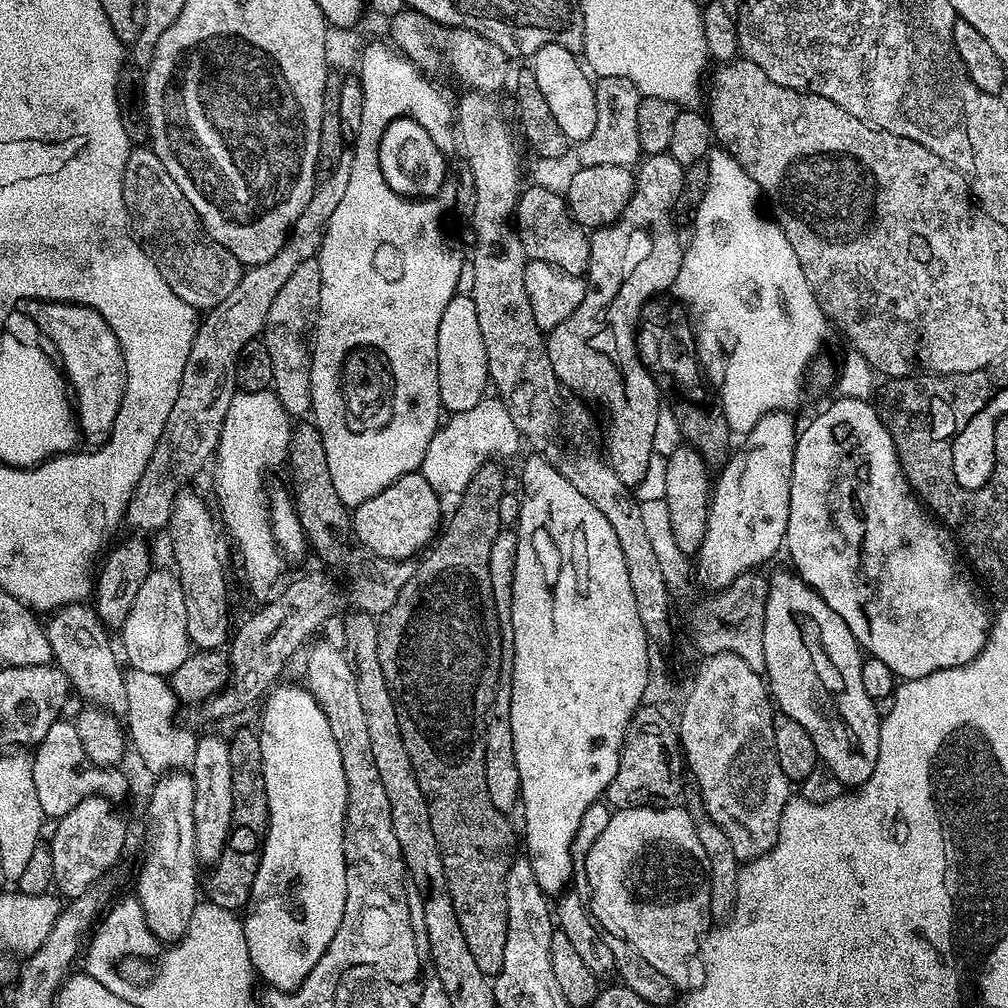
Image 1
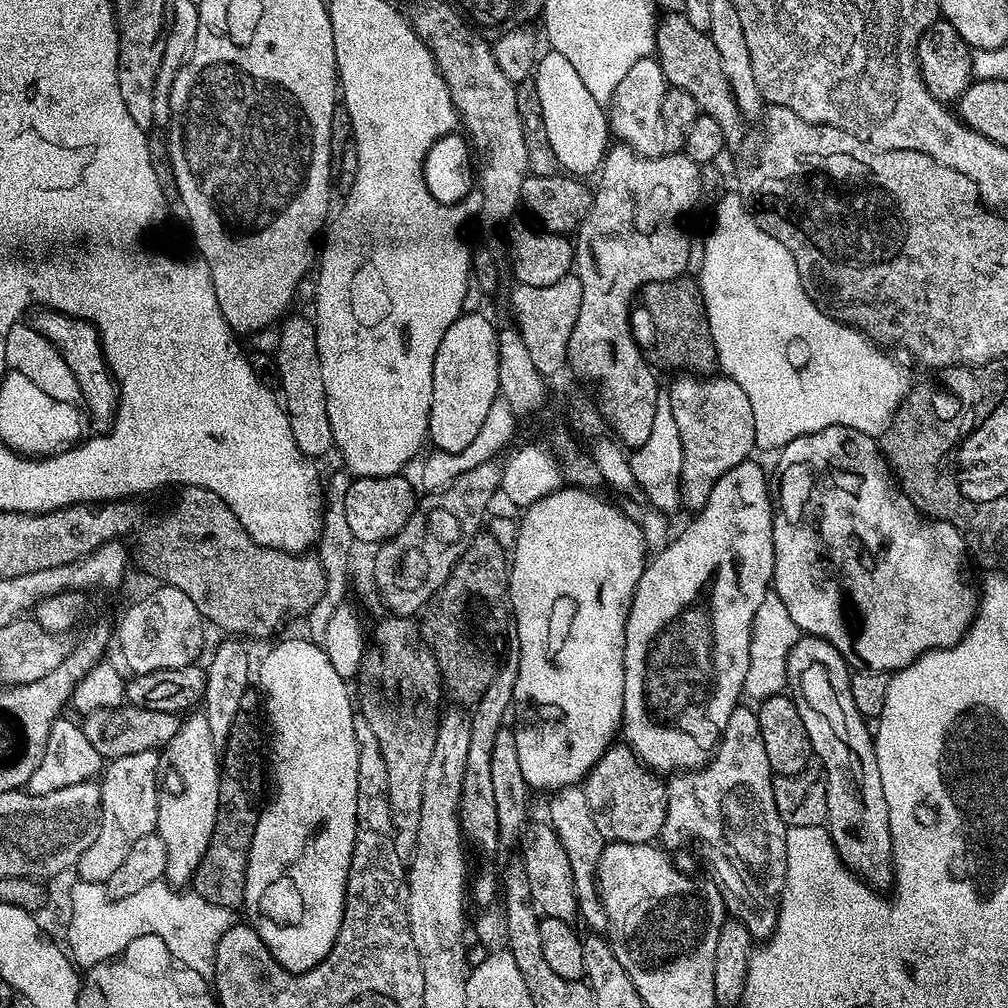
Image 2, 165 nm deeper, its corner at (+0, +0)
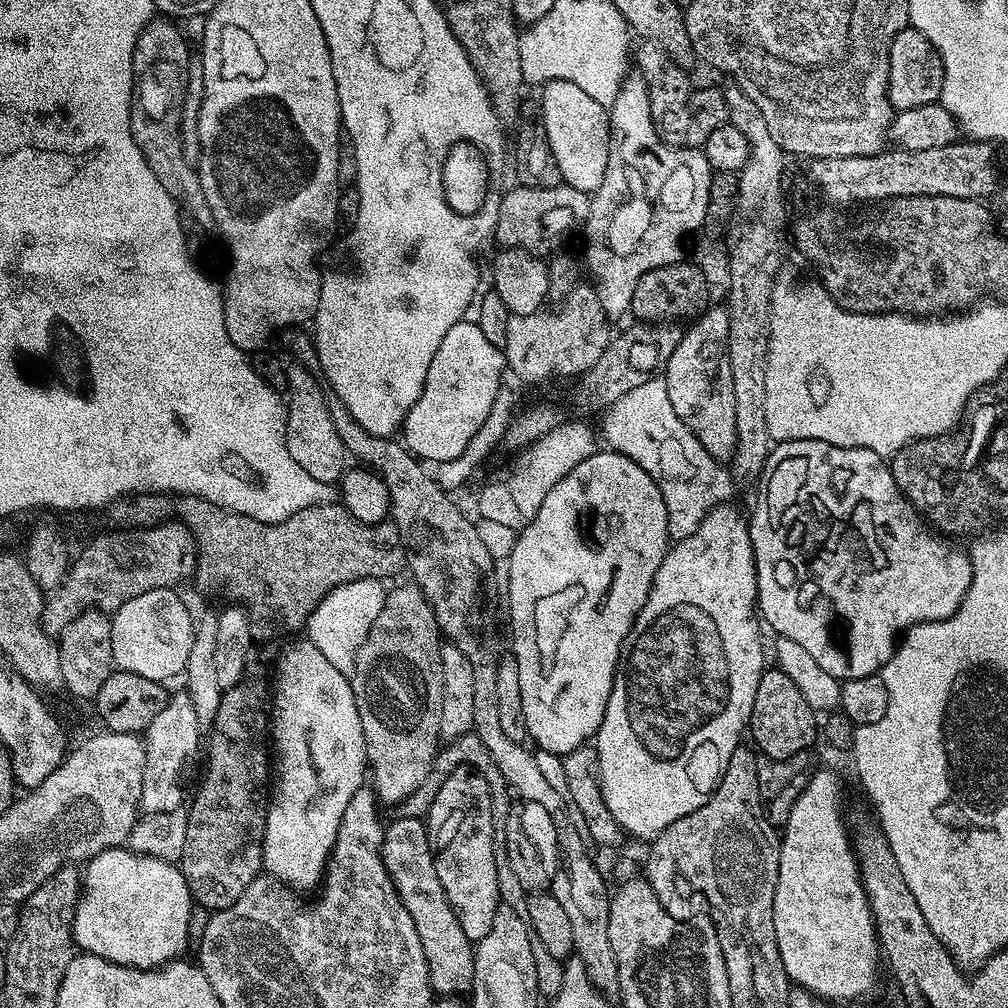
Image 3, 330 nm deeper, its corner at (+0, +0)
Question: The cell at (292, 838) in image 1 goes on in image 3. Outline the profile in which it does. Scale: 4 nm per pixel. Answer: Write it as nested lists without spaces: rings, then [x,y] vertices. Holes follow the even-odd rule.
[[[311,642],[296,644],[280,656],[274,668],[274,695],[270,700],[270,736],[274,741],[274,791],[268,801],[264,831],[263,871],[293,890],[315,889],[321,883],[338,826],[354,790],[365,787],[368,755],[354,702],[352,681],[322,655]]]

